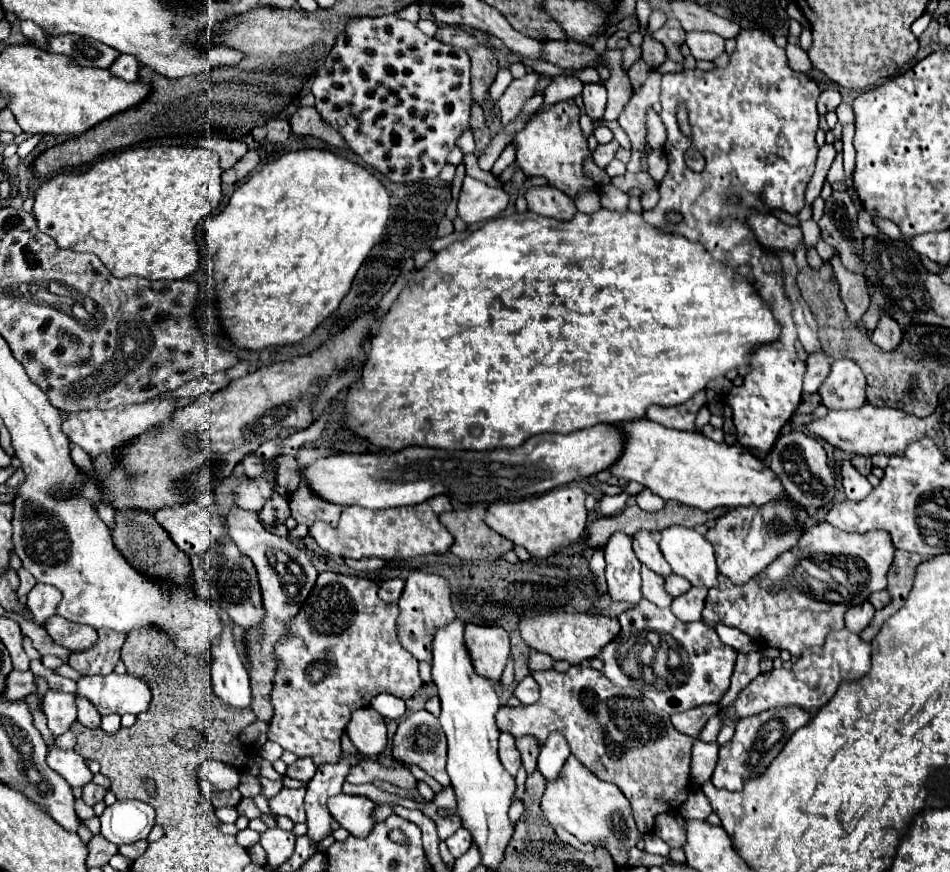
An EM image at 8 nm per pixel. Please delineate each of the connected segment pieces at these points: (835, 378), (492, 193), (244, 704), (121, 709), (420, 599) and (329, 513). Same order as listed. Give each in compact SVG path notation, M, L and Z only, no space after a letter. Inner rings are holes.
M841 358L831 364L831 372L817 392L827 408L843 410L865 404L865 386L865 374L859 364Z
M465 176L457 202L459 218L465 224L479 224L499 216L505 210L509 196L503 188L491 188L471 176Z
M225 626L223 636L215 642L215 648L211 652L215 656L211 674L213 674L213 688L217 696L237 708L239 712L251 708L251 686L249 686L249 674L243 668L229 626Z
M131 674L83 676L77 680L77 694L85 696L103 716L105 714L133 714L147 712L153 694L145 680Z
M421 570L409 572L403 594L399 598L399 610L401 610L401 614L399 614L401 646L405 650L409 650L417 660L431 662L431 640L433 640L435 628L439 628L439 626L447 624L447 620L455 618L449 580L445 576L439 576L433 572L421 572Z
M301 478L299 488L289 496L289 506L291 506L291 516L305 526L311 526L315 520L323 520L331 526L337 524L343 506L327 502L319 498L307 484L305 478Z

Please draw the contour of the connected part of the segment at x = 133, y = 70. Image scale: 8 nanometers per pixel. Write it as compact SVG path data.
M121 54L117 60L115 60L115 64L111 64L111 68L109 68L109 72L111 72L111 76L117 76L117 78L121 78L121 80L125 80L125 82L135 82L137 80L137 76L139 76L139 62L133 58L133 56L129 56L129 54Z

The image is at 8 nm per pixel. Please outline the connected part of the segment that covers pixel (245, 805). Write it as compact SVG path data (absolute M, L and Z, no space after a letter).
M243 798L236 807L236 810L240 816L245 816L249 820L261 815L260 810L255 806L253 800L250 798Z

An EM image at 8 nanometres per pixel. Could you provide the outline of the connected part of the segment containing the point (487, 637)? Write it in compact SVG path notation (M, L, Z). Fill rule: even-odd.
M467 624L465 640L467 648L471 648L475 672L487 676L489 680L499 682L511 656L509 634L501 626Z

